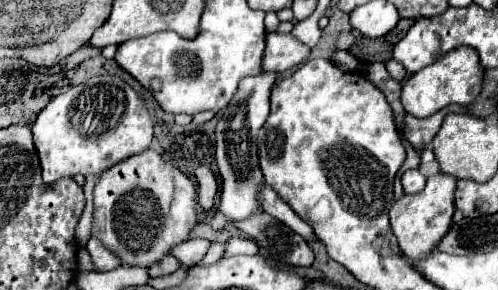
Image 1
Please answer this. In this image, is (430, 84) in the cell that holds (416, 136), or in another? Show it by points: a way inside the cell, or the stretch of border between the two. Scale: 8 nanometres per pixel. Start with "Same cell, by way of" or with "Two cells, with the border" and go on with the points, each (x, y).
Two cells, with the border (405, 113), (422, 119), (433, 116), (436, 112), (443, 110), (449, 105), (459, 104), (467, 106)

